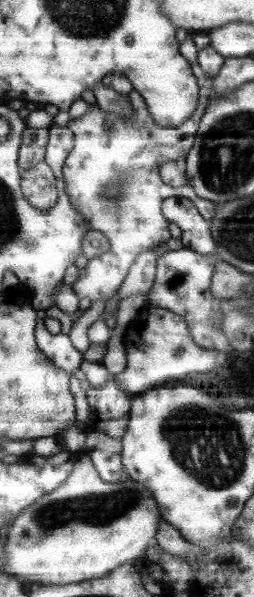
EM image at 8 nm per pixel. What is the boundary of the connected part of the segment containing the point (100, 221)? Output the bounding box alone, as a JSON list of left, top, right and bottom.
[62,35,217,303]

